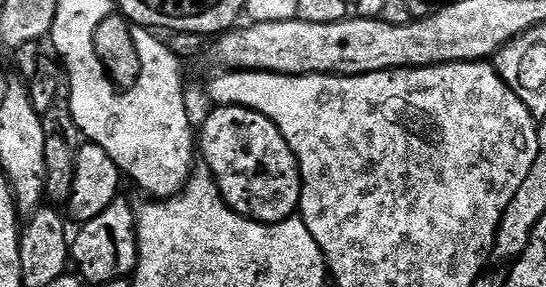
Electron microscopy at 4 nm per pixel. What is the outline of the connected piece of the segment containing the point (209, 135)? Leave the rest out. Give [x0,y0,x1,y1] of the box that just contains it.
[198,106,300,224]

